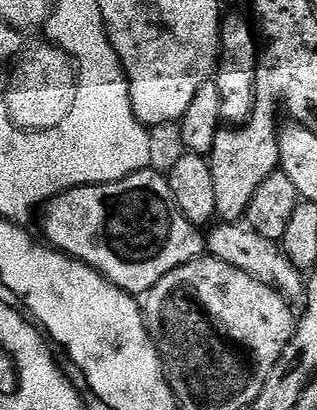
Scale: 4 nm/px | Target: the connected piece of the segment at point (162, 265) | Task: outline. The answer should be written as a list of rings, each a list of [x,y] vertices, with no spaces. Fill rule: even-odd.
[[[148,167],[120,181],[111,181],[108,185],[78,185],[69,191],[50,197],[37,213],[39,225],[43,228],[43,233],[41,232],[42,240],[50,245],[52,249],[57,249],[59,252],[67,254],[68,257],[75,258],[75,260],[83,265],[88,265],[91,269],[96,269],[103,278],[119,289],[124,289],[126,293],[132,295],[140,295],[139,293],[143,293],[142,295],[150,294],[151,288],[159,280],[164,279],[169,272],[181,267],[183,264],[189,264],[191,260],[197,260],[199,257],[204,256],[205,253],[204,234],[193,223],[189,223],[189,219],[185,219],[185,215],[177,207],[166,176],[162,172],[160,174],[154,173],[153,170],[154,168]]]

